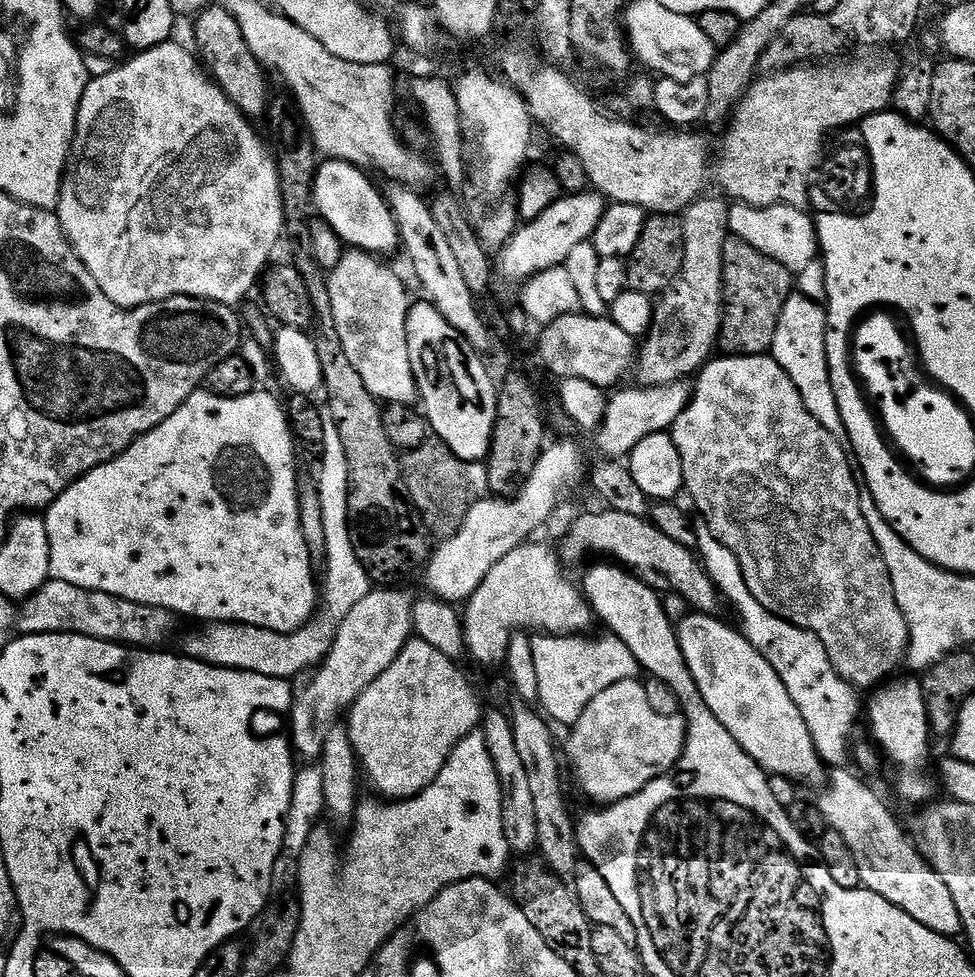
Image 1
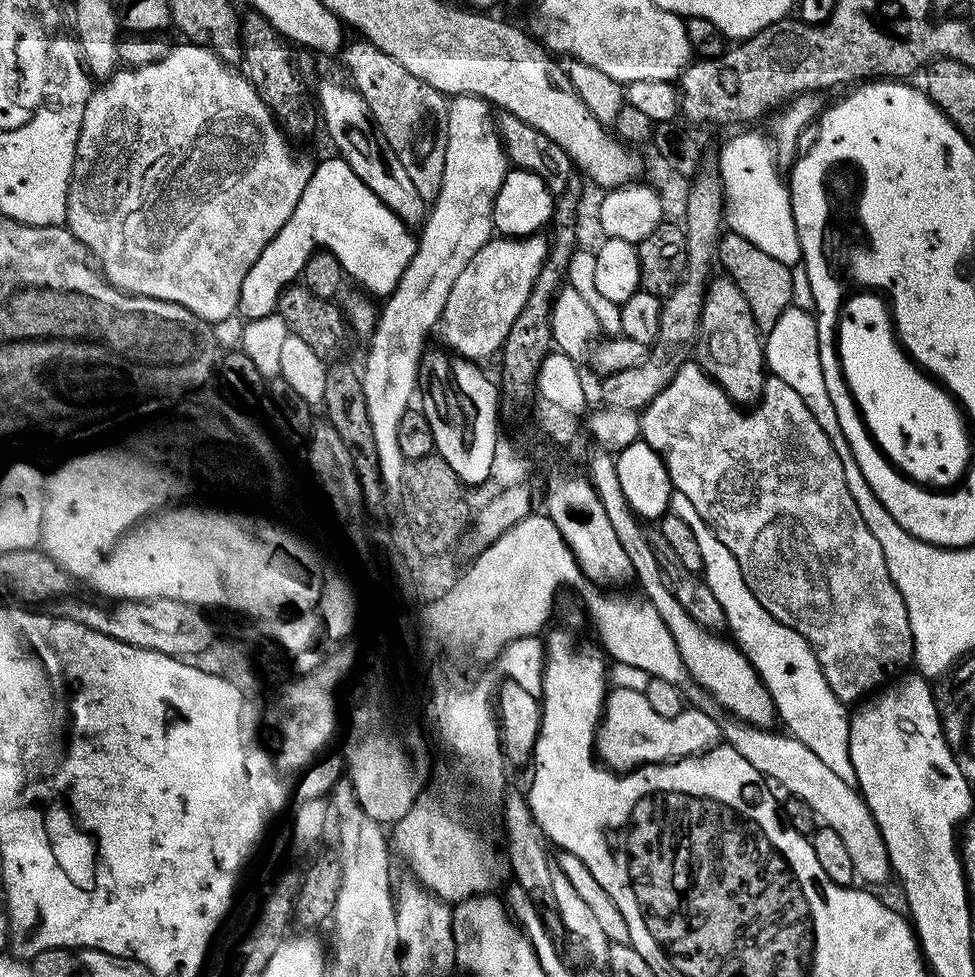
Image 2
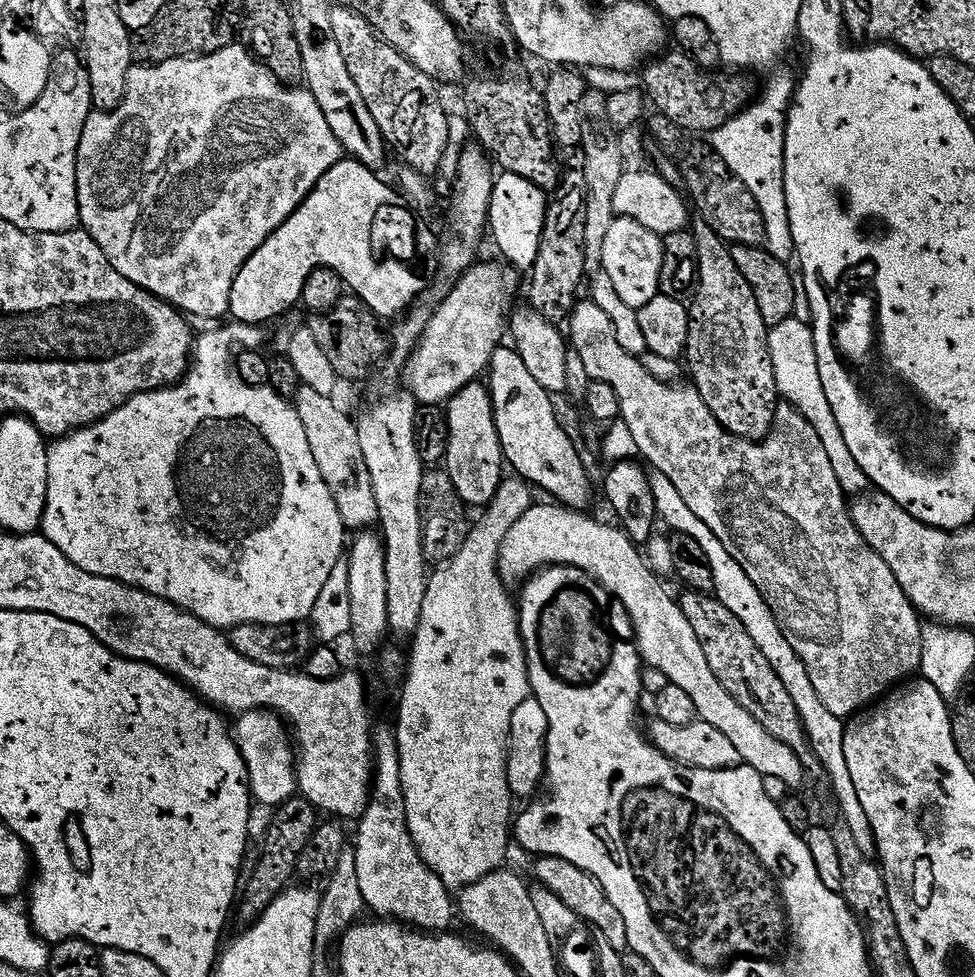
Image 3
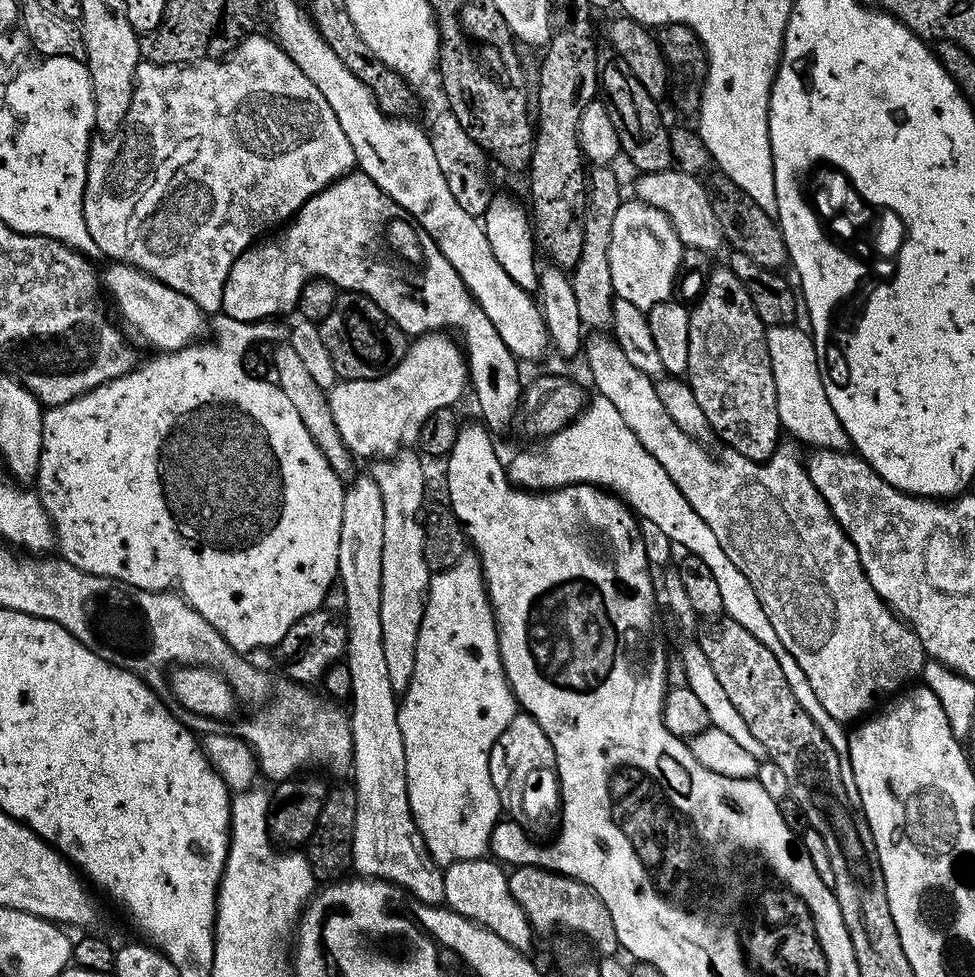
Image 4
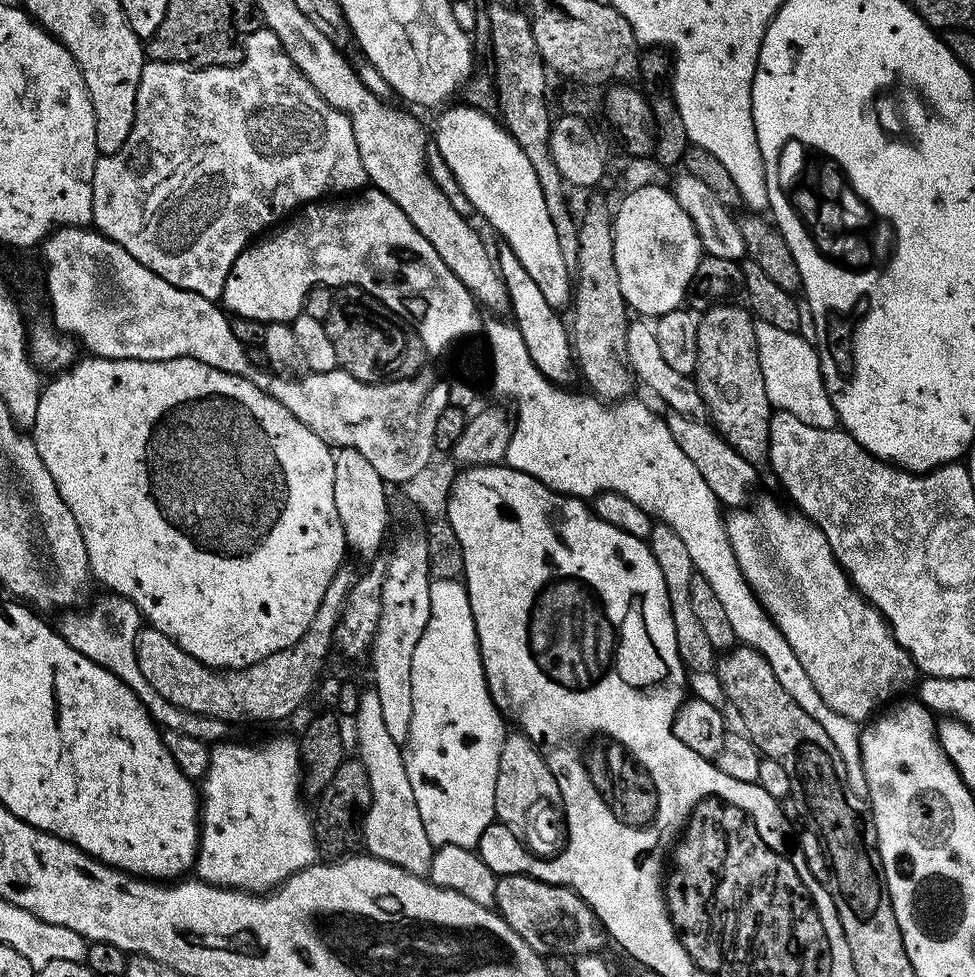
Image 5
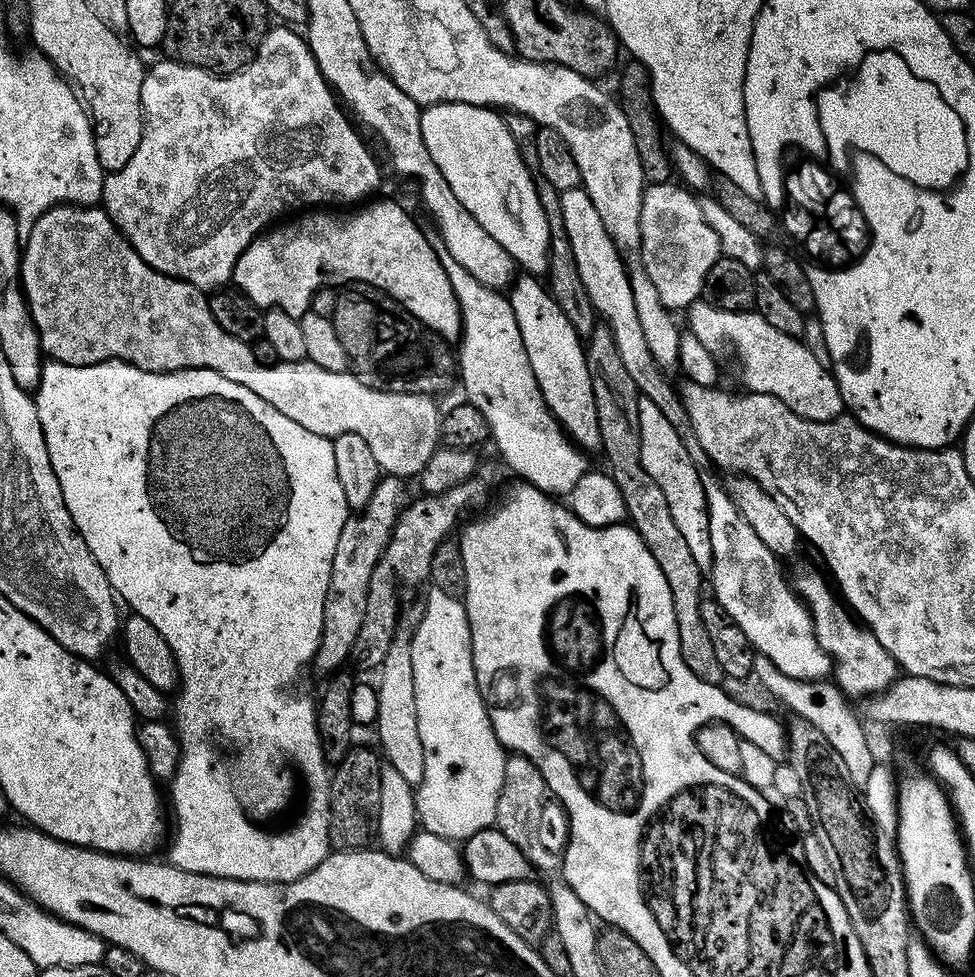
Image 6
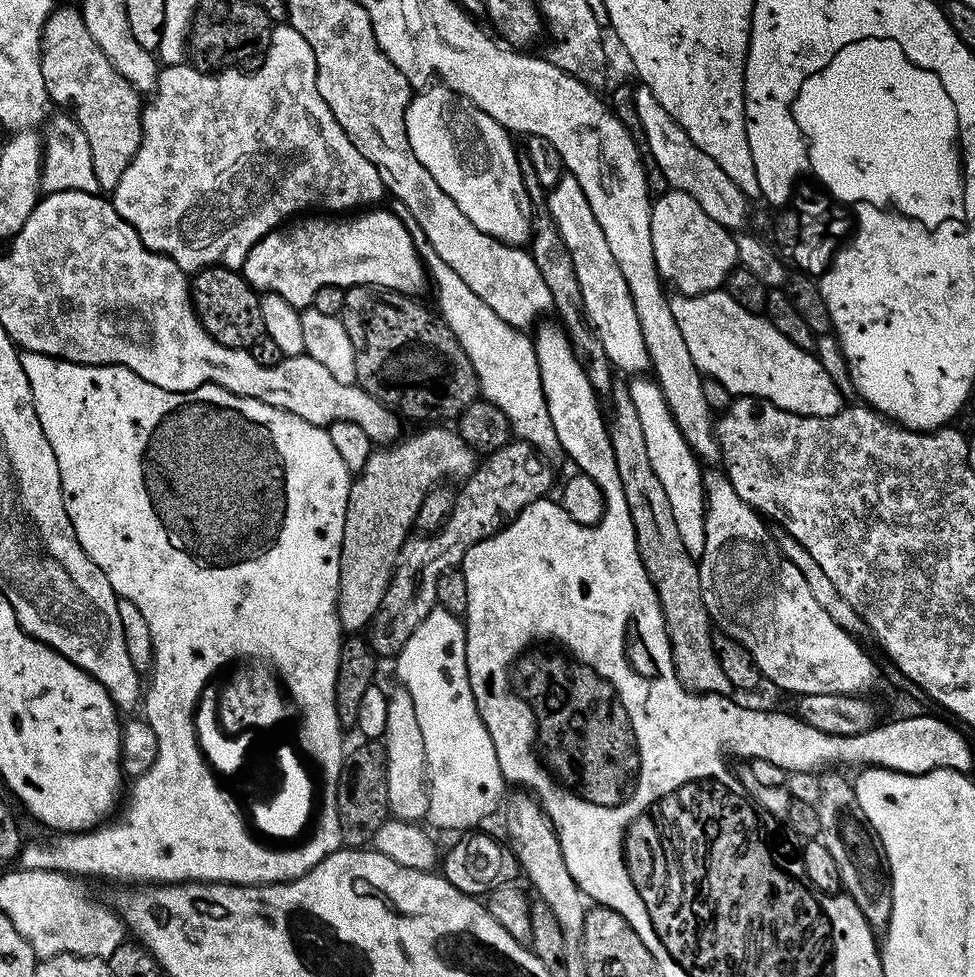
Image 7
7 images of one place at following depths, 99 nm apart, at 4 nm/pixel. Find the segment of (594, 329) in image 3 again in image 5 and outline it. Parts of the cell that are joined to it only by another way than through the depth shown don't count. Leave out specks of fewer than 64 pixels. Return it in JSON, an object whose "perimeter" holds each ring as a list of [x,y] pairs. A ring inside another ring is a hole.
{"perimeter":[[[760,500],[754,504],[737,507],[726,516],[728,541],[745,582],[751,586],[764,611],[771,616],[776,629],[794,650],[802,670],[810,678],[822,700],[848,720],[867,721],[877,710],[895,701],[903,688],[908,688],[913,683],[912,688],[917,683],[918,669],[915,662],[896,641],[887,620],[879,610],[868,603],[854,587],[847,572],[830,550],[826,534],[822,534],[813,520],[799,510],[783,508],[776,500]]]}

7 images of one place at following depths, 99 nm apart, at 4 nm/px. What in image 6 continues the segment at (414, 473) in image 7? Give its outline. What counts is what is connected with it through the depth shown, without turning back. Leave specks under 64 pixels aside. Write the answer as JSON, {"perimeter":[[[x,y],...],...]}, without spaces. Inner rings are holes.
{"perimeter":[[[385,475],[376,483],[374,494],[366,506],[355,514],[349,515],[348,521],[342,526],[342,534],[338,534],[338,546],[334,546],[334,558],[330,570],[330,586],[324,603],[324,637],[316,651],[314,668],[323,674],[331,674],[341,667],[343,660],[347,661],[352,654],[352,647],[358,638],[358,630],[362,628],[362,618],[366,616],[366,594],[370,590],[370,574],[374,574],[374,566],[382,558],[384,548],[390,542],[392,531],[400,509],[406,503],[404,497],[405,481],[398,476]]]}

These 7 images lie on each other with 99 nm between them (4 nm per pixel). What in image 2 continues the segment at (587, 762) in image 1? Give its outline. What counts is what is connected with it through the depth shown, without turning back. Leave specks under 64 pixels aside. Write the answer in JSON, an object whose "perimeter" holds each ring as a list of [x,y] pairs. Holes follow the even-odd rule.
{"perimeter":[[[613,687],[604,702],[604,714],[596,729],[596,751],[607,767],[623,774],[641,764],[663,764],[703,754],[722,740],[722,724],[710,712],[688,706],[676,717],[663,717],[650,706],[645,693]]]}

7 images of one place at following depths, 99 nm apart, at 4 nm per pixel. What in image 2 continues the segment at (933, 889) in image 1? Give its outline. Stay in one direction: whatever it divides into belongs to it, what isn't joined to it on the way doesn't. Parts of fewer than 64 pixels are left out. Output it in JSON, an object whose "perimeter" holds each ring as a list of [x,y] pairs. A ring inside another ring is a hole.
{"perimeter":[[[735,718],[725,719],[722,724],[723,739],[734,750],[738,750],[738,754],[742,754],[742,758],[746,758],[754,770],[761,772],[764,777],[781,781],[792,798],[800,799],[806,807],[813,808],[820,815],[819,823],[823,827],[832,828],[834,834],[841,836],[854,862],[857,877],[861,881],[864,879],[865,885],[884,884],[888,876],[890,880],[892,863],[888,861],[886,842],[880,836],[880,828],[874,822],[864,797],[852,784],[842,782],[842,778],[838,778],[838,774],[834,774],[834,770],[830,770],[830,766],[826,766],[826,762],[822,762],[822,758],[818,758],[810,746],[772,731]]]}

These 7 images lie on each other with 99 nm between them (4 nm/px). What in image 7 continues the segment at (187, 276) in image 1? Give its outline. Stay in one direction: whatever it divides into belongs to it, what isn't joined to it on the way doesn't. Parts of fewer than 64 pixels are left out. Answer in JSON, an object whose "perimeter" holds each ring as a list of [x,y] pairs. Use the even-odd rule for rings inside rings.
{"perimeter":[[[287,22],[277,23],[273,27],[268,52],[255,71],[220,70],[213,74],[188,62],[169,64],[160,68],[160,76],[156,79],[156,91],[149,100],[152,101],[149,104],[147,101],[142,108],[144,137],[140,139],[140,149],[134,154],[130,166],[126,166],[126,174],[118,178],[118,186],[111,189],[110,199],[114,210],[118,210],[118,214],[127,224],[134,226],[138,238],[142,238],[142,242],[151,252],[161,252],[163,256],[168,256],[186,274],[195,274],[204,268],[217,266],[243,269],[246,254],[250,254],[254,245],[267,232],[281,227],[289,218],[307,213],[309,210],[327,210],[332,214],[340,214],[345,210],[355,209],[352,208],[355,204],[376,206],[379,205],[376,203],[386,196],[386,189],[378,170],[369,160],[362,158],[358,146],[354,146],[354,142],[350,142],[342,126],[338,126],[332,108],[326,106],[326,102],[322,102],[322,94],[318,94],[316,63],[314,50],[310,50],[310,42],[306,42],[306,38],[302,38],[302,34],[298,34],[298,30],[294,30]]]}

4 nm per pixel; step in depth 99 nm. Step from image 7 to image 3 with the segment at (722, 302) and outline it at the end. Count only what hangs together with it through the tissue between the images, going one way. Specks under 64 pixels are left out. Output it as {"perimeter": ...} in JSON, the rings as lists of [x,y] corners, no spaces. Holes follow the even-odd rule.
{"perimeter":[[[794,315],[787,316],[782,322],[771,325],[768,329],[770,359],[773,362],[774,382],[777,383],[779,395],[787,403],[792,404],[814,426],[815,433],[822,442],[827,456],[830,458],[830,466],[834,469],[835,476],[846,494],[860,494],[869,487],[870,481],[866,473],[860,469],[858,462],[854,462],[854,454],[846,447],[846,438],[842,438],[842,430],[838,430],[838,422],[834,419],[834,410],[830,410],[830,402],[826,402],[826,390],[822,390],[822,378],[818,378],[818,358],[814,350],[814,338],[812,337],[812,325],[800,322]]]}

